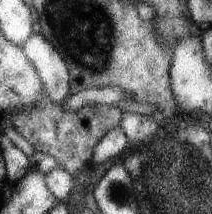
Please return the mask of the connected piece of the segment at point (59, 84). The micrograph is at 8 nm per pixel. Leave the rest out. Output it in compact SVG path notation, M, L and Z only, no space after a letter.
M30 33L22 50L42 81L47 99L53 103L64 100L69 94L69 76L58 51L40 33Z

